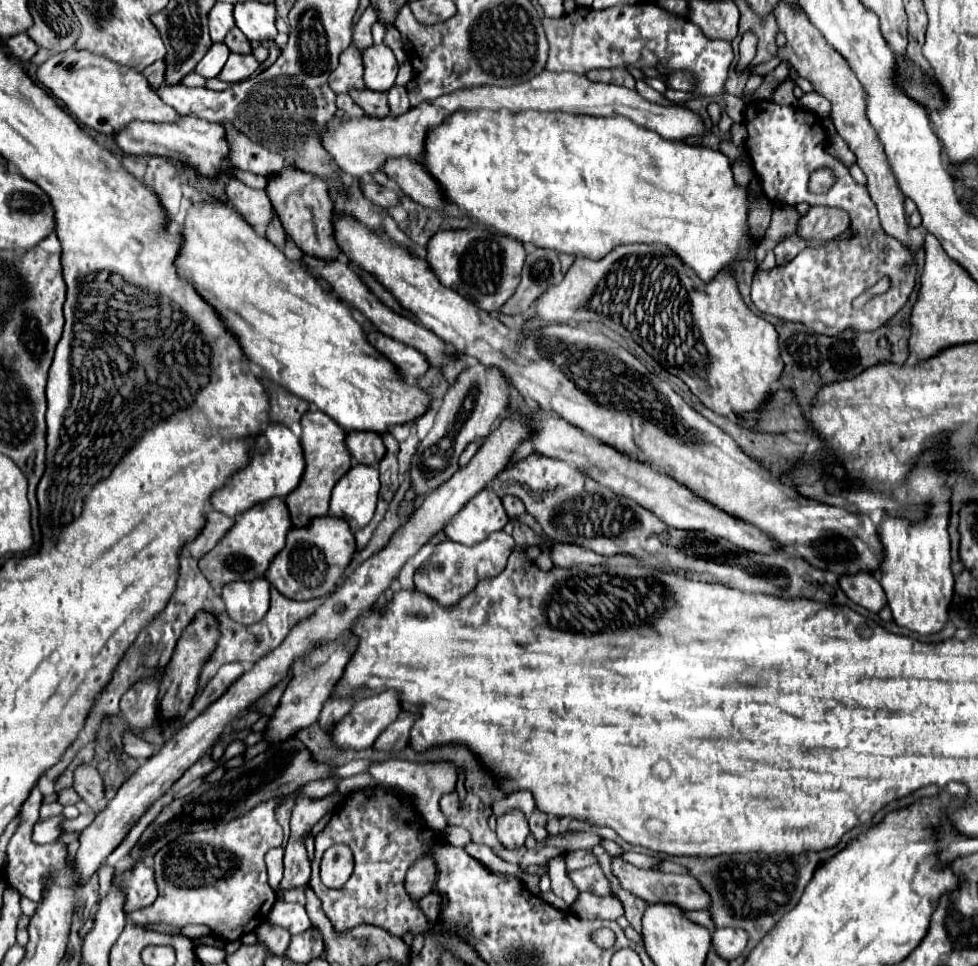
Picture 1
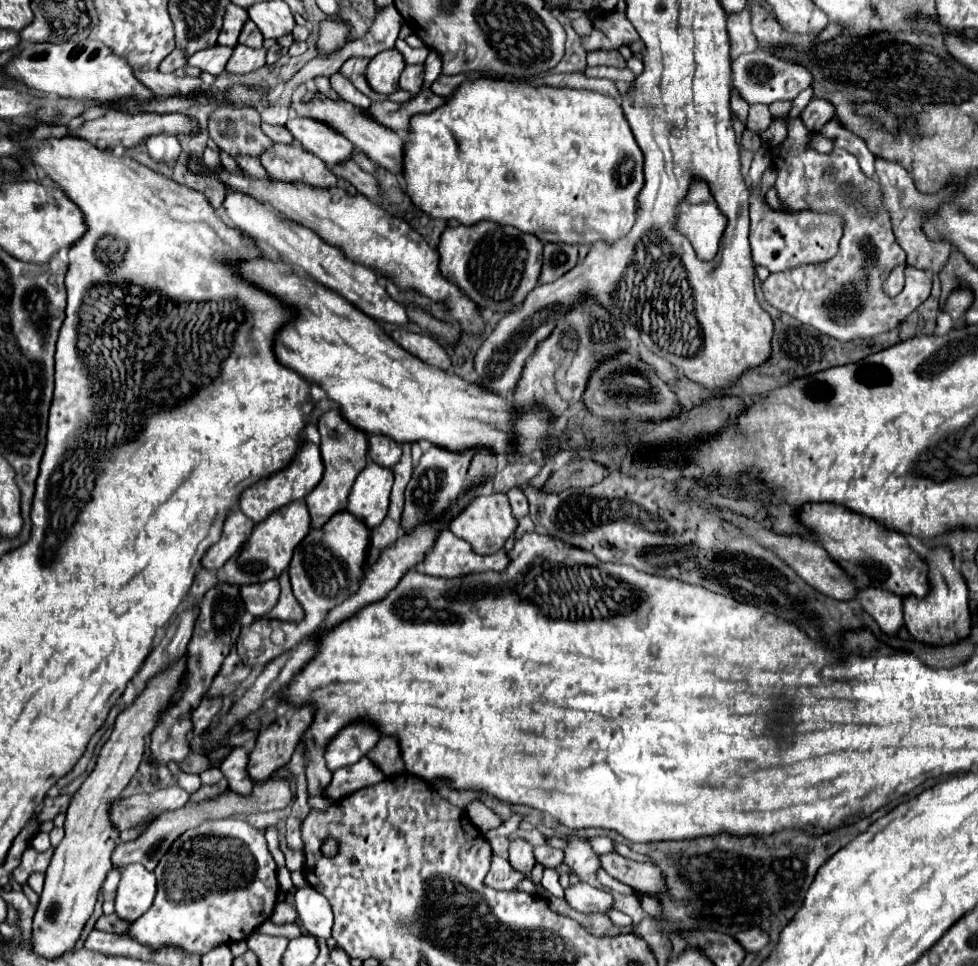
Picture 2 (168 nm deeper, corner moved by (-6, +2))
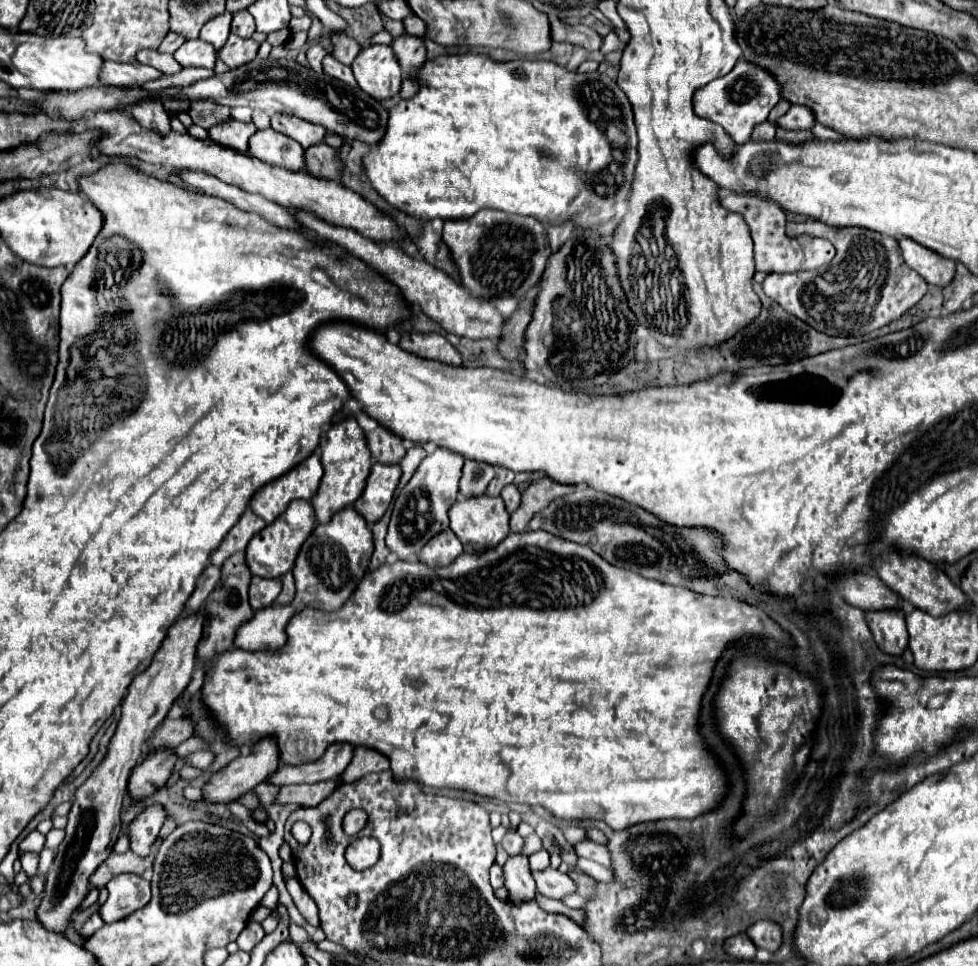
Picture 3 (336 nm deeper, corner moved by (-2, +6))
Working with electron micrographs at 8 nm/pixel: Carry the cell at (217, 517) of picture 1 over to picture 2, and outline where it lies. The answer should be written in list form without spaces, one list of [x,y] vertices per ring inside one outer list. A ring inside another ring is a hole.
[[[230,510],[222,528],[222,538],[208,548],[208,552],[202,558],[202,566],[208,568],[210,572],[222,568],[224,562],[244,546],[244,542],[252,532],[252,526],[254,522],[248,516],[244,516],[240,510]]]

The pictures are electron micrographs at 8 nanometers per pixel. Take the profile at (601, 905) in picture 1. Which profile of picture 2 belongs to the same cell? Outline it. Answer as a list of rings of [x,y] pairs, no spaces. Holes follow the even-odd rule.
[[[578,882],[576,886],[570,886],[566,890],[566,900],[574,910],[584,914],[590,914],[590,912],[606,914],[614,906],[614,898],[606,890],[594,888],[586,882]]]

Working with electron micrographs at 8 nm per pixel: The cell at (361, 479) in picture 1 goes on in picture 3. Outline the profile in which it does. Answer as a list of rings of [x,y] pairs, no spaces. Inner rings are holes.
[[[376,462],[372,466],[372,472],[368,476],[368,484],[362,492],[362,496],[354,502],[354,508],[366,518],[368,524],[378,522],[384,512],[388,510],[394,490],[400,482],[400,466],[398,464],[380,464]]]

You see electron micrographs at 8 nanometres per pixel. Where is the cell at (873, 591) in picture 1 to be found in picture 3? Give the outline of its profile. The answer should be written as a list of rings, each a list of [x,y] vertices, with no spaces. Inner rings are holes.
[[[902,610],[866,612],[866,622],[882,652],[892,656],[904,654],[904,650],[908,648],[908,632]]]

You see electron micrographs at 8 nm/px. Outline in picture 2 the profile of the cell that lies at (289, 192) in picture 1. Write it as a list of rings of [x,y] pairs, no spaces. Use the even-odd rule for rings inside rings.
[[[274,144],[262,154],[260,162],[272,180],[304,182],[318,188],[338,184],[338,178],[330,172],[330,168],[318,156],[304,152],[304,148],[300,148],[298,144]]]

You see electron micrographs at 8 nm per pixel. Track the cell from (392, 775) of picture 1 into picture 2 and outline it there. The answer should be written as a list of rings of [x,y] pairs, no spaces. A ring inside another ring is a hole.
[[[364,756],[356,764],[336,770],[334,776],[332,776],[330,786],[326,788],[326,794],[334,800],[340,800],[340,798],[364,788],[364,786],[378,784],[384,778],[386,776],[380,776],[380,768],[374,768],[372,760],[368,760]]]

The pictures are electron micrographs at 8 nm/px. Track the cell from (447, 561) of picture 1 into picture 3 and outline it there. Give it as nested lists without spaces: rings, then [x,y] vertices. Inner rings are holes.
[[[448,528],[434,536],[418,554],[418,560],[426,562],[428,566],[450,566],[462,554],[462,544],[456,534]]]

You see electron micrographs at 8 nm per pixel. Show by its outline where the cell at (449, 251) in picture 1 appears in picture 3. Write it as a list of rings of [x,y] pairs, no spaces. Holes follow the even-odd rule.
[[[490,208],[480,210],[468,220],[448,220],[442,232],[444,244],[450,248],[464,286],[480,298],[524,296],[534,288],[552,254],[548,248],[546,228],[532,216],[508,216]]]

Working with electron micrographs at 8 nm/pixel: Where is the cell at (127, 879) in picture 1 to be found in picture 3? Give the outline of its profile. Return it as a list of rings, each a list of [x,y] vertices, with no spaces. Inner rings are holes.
[[[120,874],[108,882],[108,900],[98,908],[100,918],[110,924],[130,916],[150,900],[150,882],[138,874]]]

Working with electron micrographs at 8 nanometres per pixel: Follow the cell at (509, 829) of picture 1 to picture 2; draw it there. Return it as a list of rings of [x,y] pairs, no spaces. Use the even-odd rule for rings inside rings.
[[[518,838],[518,840],[512,840],[512,842],[510,842],[510,856],[508,856],[508,860],[510,860],[510,864],[512,864],[516,870],[520,870],[520,872],[530,872],[532,866],[534,866],[534,856],[532,856],[532,852],[534,852],[534,846],[532,846],[530,842]]]

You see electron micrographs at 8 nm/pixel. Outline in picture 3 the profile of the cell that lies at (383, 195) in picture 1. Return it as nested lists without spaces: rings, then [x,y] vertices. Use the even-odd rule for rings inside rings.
[[[326,142],[314,144],[312,148],[304,150],[306,168],[316,178],[328,178],[328,180],[340,180],[340,160],[338,150],[328,146]]]

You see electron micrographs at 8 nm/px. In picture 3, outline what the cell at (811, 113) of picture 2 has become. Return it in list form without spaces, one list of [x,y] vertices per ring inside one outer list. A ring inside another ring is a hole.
[[[790,106],[790,110],[776,120],[776,124],[780,128],[792,130],[792,132],[796,132],[796,130],[810,130],[814,122],[816,122],[814,114],[806,106]]]

